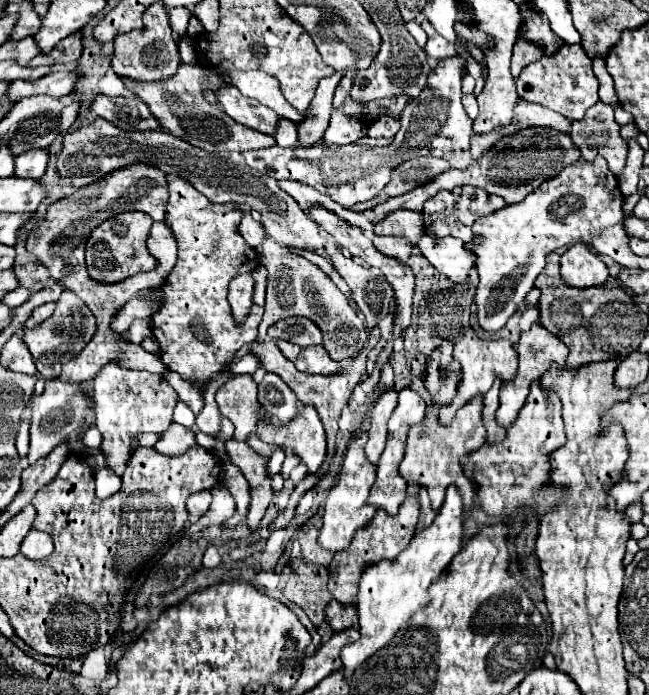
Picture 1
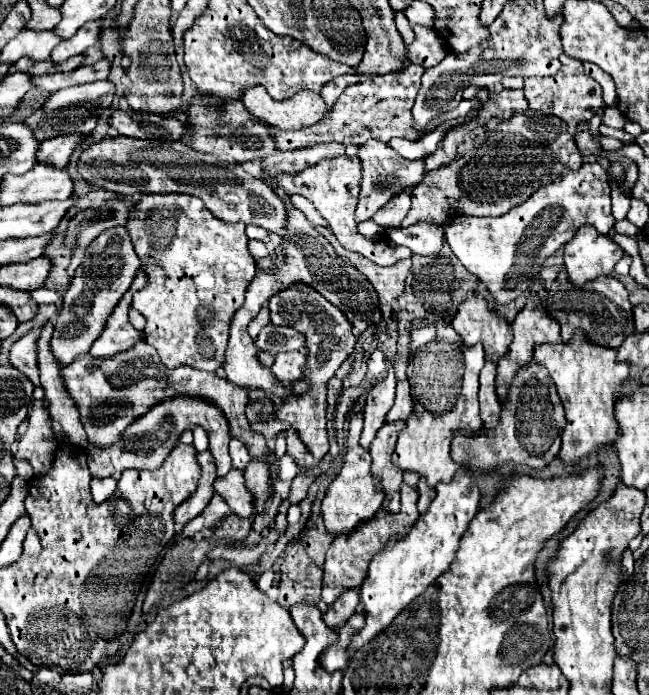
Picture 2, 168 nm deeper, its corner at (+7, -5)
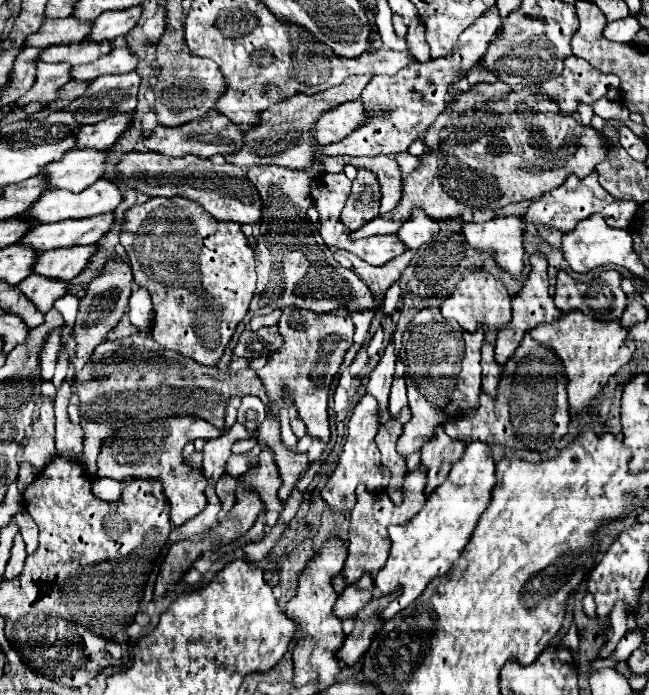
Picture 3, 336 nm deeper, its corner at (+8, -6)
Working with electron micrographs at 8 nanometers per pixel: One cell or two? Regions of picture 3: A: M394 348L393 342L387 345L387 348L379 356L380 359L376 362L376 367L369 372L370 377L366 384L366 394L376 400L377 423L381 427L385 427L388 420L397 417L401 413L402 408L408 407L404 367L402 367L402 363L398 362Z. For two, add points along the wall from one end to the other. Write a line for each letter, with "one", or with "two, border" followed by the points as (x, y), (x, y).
A: two, border (397, 361), (391, 380), (387, 404), (388, 412), (392, 417)

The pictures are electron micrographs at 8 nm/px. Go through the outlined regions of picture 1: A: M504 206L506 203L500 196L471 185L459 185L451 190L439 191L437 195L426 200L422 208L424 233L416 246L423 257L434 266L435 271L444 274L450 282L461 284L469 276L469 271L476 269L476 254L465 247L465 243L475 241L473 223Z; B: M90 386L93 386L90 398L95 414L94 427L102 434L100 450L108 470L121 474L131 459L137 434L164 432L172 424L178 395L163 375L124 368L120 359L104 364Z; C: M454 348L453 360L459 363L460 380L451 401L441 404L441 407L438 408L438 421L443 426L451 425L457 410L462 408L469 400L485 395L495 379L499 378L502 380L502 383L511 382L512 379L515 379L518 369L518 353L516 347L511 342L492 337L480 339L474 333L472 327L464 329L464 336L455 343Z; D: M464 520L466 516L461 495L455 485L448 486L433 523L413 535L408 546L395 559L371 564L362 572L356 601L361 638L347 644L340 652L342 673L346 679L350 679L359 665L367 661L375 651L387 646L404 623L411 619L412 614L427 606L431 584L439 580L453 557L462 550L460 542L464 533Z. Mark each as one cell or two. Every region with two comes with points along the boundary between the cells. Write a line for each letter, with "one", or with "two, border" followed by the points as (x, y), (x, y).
A: two, border (424, 233), (432, 238), (446, 235), (456, 236), (464, 243)
B: one
C: one
D: one

